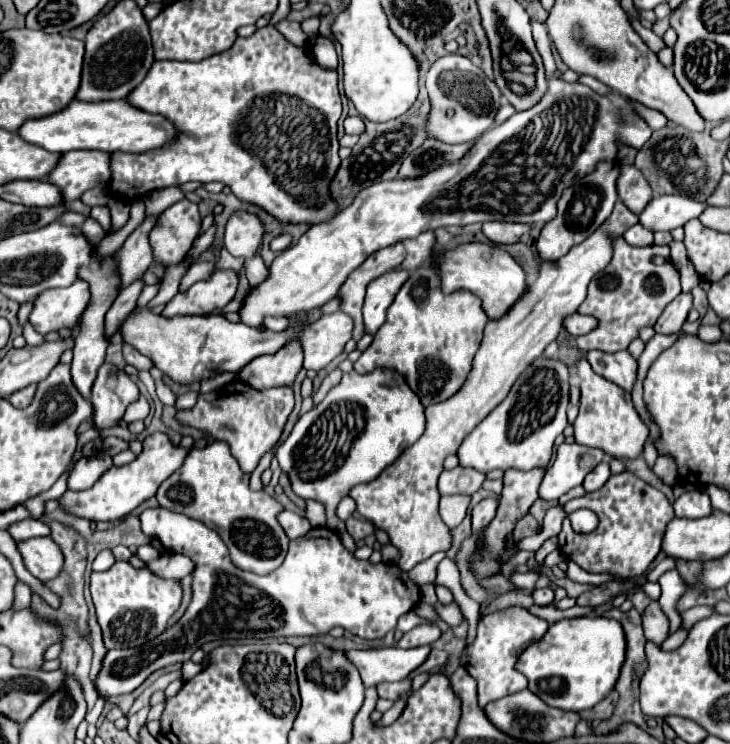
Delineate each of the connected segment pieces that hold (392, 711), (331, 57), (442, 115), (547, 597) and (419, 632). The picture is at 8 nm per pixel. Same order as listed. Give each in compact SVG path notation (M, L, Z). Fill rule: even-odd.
M397 701L395 706L392 706L388 711L386 711L383 716L381 716L381 720L379 722L375 722L375 726L389 726L393 723L403 712L403 708L405 708L407 702Z
M317 36L315 44L313 44L313 52L315 52L317 62L323 64L323 68L337 68L337 52L329 38Z
M447 54L439 58L427 72L427 94L431 100L425 126L427 136L445 144L465 144L489 130L495 122L497 104L493 104L493 96L485 80L483 70L461 54Z
M537 588L533 590L533 602L539 604L539 606L547 606L547 604L553 604L553 590L551 588Z
M419 624L413 630L409 630L407 634L403 634L403 638L399 640L399 648L415 648L415 646L425 646L425 644L433 644L439 638L441 630L433 624Z

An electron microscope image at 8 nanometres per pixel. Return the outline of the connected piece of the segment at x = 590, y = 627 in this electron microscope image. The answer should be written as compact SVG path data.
M579 616L579 618L563 618L551 624L541 640L525 648L525 652L517 660L517 670L529 680L529 690L541 696L545 704L557 706L561 710L579 712L579 710L593 708L613 690L623 660L625 660L625 634L621 624L605 616Z

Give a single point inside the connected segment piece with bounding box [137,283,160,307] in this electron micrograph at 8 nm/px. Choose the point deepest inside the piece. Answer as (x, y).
(148, 293)

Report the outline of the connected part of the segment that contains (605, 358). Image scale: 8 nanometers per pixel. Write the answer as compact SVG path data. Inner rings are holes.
M591 350L585 354L587 362L591 364L591 368L601 374L605 380L625 388L627 392L631 392L635 376L637 376L637 360L627 352L601 352L601 350Z

